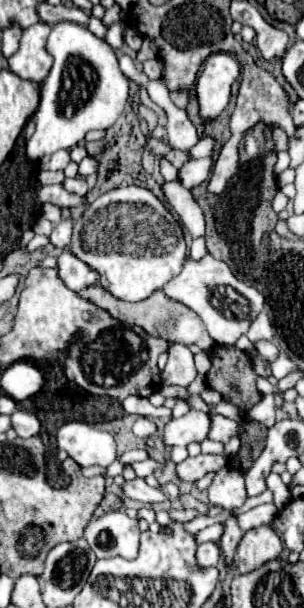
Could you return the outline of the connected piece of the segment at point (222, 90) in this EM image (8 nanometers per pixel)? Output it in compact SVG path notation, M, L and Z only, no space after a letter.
M226 52L208 56L202 72L196 78L196 98L200 116L204 120L216 120L228 106L232 84L240 74L238 60Z

